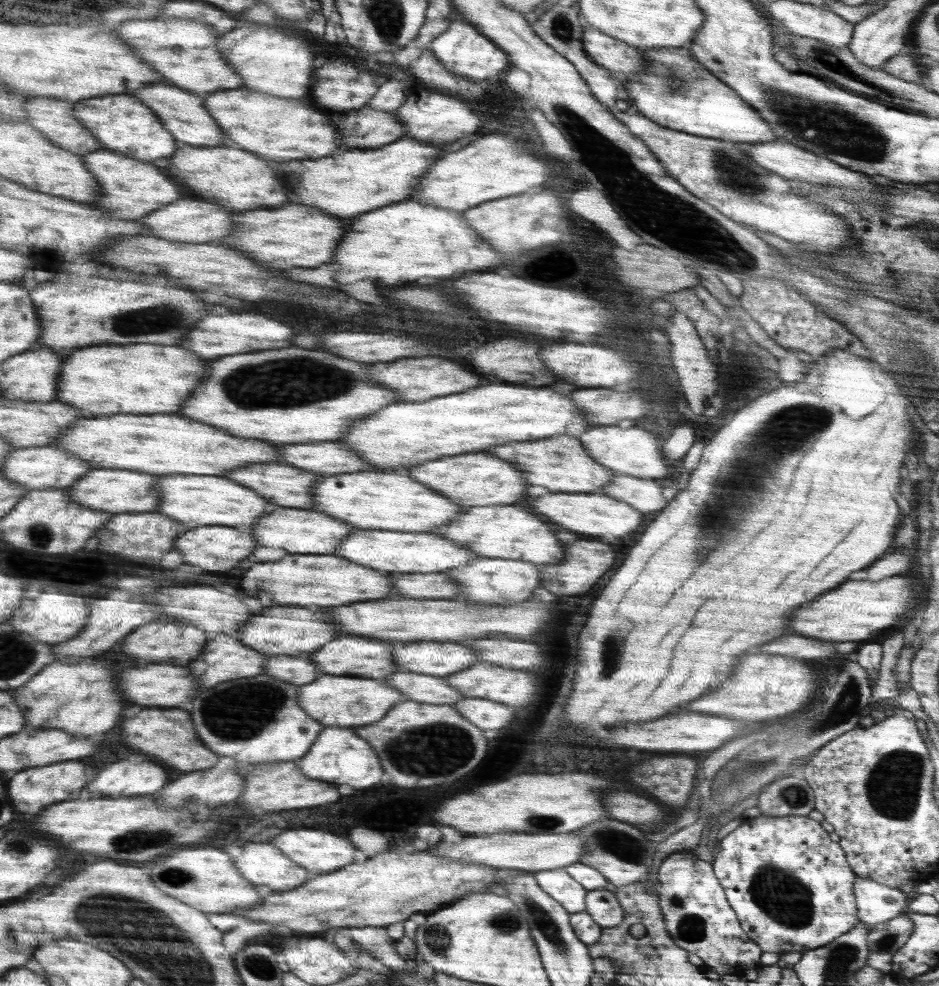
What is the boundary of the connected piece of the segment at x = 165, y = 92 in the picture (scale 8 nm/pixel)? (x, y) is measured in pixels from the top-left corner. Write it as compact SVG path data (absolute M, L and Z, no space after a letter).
M156 84L150 88L142 88L140 92L136 92L136 96L138 98L142 96L142 100L146 104L156 108L156 112L160 112L162 120L176 134L176 138L188 142L187 145L224 146L226 144L226 132L218 124L218 120L208 112L204 96L198 96L198 94L188 92L184 88L178 88L178 86L168 86L168 84Z

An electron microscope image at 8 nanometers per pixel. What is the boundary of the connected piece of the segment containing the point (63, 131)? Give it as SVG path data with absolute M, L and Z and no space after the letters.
M36 97L27 104L28 122L46 133L54 143L72 152L90 154L104 149L102 141L76 116L72 101L56 97Z

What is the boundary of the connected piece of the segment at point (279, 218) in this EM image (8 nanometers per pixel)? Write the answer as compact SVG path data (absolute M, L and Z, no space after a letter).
M290 204L274 210L254 210L236 214L235 222L236 230L230 238L224 240L224 244L232 244L232 238L236 238L238 242L232 248L246 252L254 260L258 258L260 264L266 264L270 268L314 268L332 262L334 250L338 248L348 228L346 220L340 220L328 212L304 204Z

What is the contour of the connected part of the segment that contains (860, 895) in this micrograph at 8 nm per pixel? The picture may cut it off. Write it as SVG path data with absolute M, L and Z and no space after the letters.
M868 878L854 882L854 896L859 922L872 929L876 924L885 923L906 913L910 895L898 888L880 884Z

